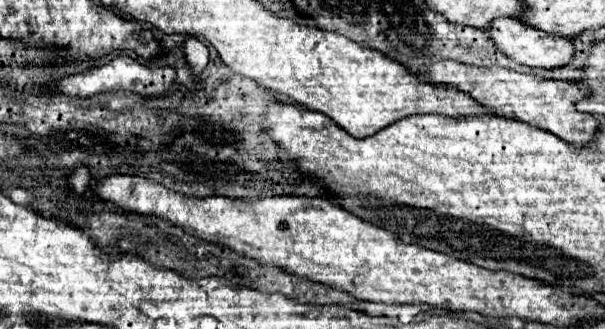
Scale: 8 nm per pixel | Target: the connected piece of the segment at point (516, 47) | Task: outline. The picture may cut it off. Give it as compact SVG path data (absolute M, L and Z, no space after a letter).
M493 18L491 26L485 28L487 36L495 42L495 46L507 54L511 60L519 62L519 64L527 64L527 66L537 66L537 68L555 68L555 66L565 66L575 48L571 44L571 40L563 40L563 38L555 38L543 30L537 28L529 28L525 26L521 20L517 18Z

